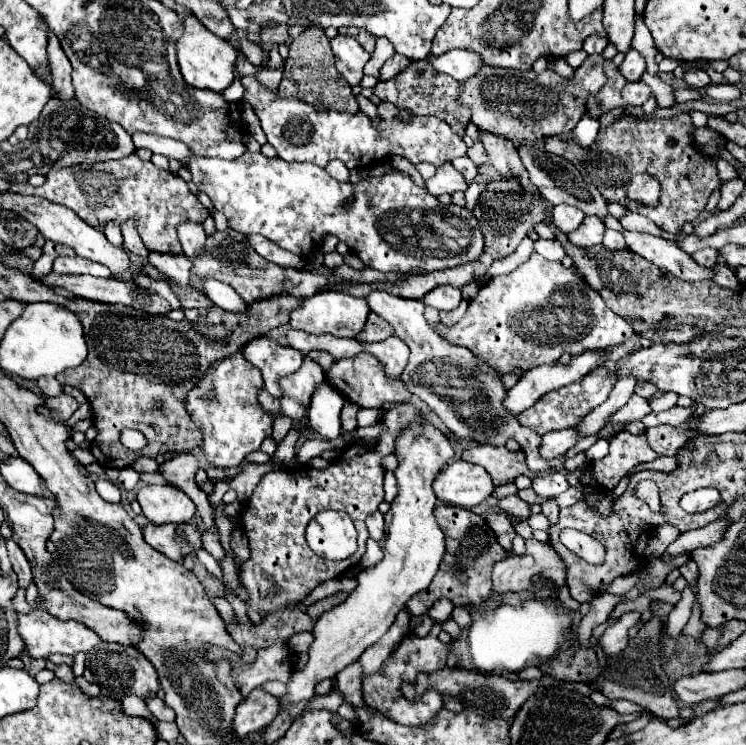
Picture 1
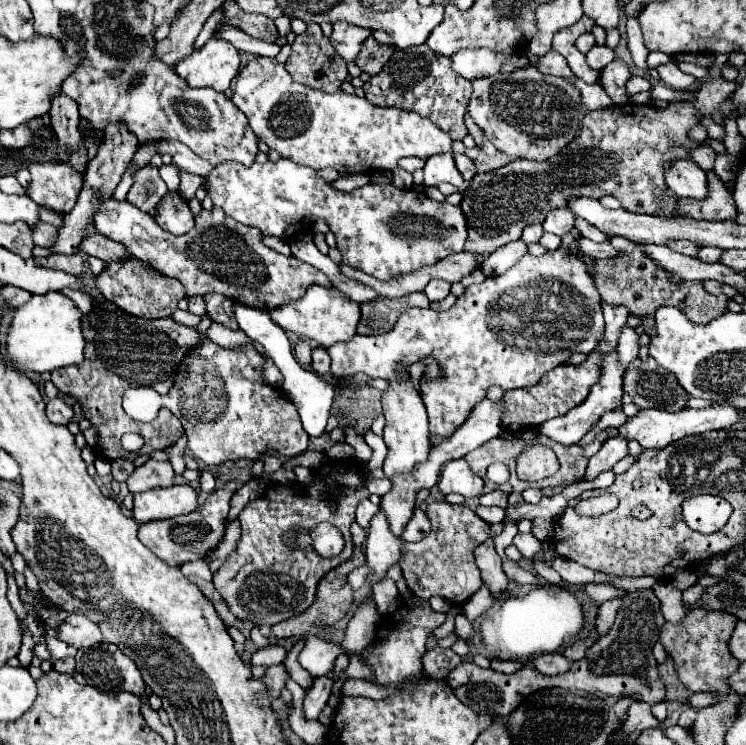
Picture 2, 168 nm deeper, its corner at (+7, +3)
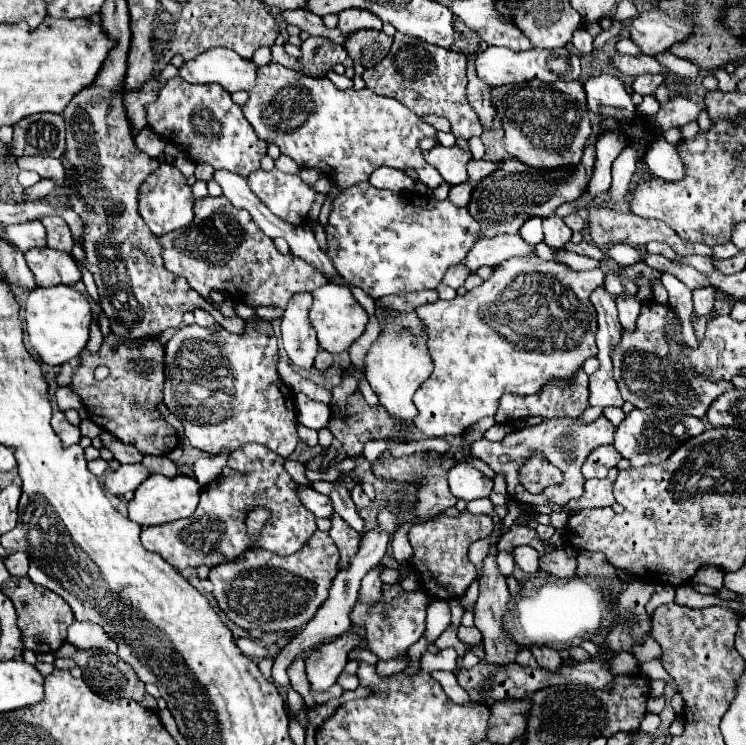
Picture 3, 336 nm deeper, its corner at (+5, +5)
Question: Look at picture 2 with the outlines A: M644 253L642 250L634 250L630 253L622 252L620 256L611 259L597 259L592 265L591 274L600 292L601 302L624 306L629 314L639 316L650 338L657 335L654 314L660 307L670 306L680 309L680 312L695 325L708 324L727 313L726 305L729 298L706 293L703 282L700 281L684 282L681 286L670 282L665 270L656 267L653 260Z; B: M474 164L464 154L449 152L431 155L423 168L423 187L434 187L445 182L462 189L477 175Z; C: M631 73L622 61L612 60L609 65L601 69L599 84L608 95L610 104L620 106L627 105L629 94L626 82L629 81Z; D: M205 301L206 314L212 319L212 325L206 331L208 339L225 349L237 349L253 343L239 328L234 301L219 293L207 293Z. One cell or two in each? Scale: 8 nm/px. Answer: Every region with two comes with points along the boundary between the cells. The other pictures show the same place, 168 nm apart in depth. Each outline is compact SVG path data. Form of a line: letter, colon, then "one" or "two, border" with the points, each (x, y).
A: one
B: two, border (455, 155), (453, 157), (455, 167), (466, 182)
C: one
D: two, border (212, 320), (216, 320), (232, 329), (238, 328)

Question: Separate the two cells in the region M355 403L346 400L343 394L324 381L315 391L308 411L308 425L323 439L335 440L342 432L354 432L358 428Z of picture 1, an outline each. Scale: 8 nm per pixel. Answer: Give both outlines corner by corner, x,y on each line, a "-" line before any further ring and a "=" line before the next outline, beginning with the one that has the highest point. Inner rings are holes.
324,381
311,399
308,411
310,428
323,439
339,439
343,432
340,415
345,402
345,396
=
346,400
340,415
340,422
342,424
342,431
354,432
358,428
356,422
357,411
360,409
359,406
355,403
351,403
349,400

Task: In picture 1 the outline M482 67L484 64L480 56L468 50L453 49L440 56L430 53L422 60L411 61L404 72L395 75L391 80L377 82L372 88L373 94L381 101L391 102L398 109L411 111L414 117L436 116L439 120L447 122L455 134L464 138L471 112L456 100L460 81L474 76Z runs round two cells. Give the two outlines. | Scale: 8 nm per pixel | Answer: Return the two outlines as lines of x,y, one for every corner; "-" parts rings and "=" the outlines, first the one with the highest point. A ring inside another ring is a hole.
462,49
449,50
440,56
430,53
424,60
427,60
436,72
448,74
458,81
467,80
467,77
474,76
484,67
480,56
=
422,59
411,61
404,72
395,75
391,80
377,82
372,89
379,100
391,102
398,109
411,111
414,117
436,116
439,120
447,122
455,134
464,138
465,127
470,122
471,112
456,100
459,88
460,81
448,74
436,72
427,60

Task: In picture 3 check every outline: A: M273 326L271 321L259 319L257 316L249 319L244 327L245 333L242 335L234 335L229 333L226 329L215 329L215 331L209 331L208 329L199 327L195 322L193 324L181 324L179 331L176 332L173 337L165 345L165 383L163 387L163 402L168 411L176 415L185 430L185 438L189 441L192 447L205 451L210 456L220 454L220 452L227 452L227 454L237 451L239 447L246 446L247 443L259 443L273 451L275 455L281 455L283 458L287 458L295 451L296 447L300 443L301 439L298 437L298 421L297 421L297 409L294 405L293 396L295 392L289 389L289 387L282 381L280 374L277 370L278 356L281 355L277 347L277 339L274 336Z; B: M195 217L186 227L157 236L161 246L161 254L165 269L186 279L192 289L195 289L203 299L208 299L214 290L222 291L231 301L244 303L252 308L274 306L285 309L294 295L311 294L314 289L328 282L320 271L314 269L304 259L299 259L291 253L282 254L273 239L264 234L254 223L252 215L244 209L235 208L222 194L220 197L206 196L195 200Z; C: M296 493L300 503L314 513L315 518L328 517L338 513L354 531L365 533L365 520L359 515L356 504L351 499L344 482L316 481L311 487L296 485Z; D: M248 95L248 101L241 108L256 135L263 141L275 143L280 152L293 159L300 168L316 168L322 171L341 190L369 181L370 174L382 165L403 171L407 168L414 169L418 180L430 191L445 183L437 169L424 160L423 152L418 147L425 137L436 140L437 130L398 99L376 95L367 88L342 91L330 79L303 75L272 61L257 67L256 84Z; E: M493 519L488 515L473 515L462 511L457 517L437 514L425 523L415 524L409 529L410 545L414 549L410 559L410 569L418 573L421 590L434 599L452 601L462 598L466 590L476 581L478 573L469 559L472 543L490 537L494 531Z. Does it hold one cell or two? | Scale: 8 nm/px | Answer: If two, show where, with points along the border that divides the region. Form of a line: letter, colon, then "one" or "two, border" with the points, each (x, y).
A: one
B: one
C: two, border (311, 487), (324, 493), (330, 499), (332, 509), (335, 512)
D: one
E: one

